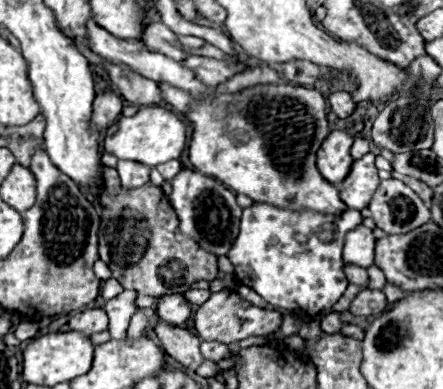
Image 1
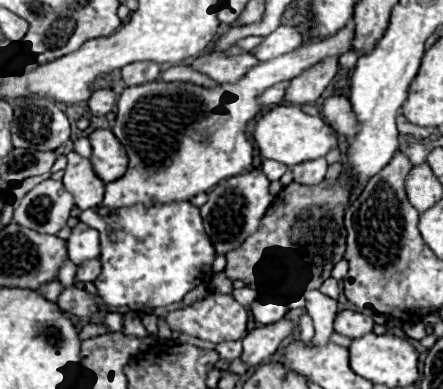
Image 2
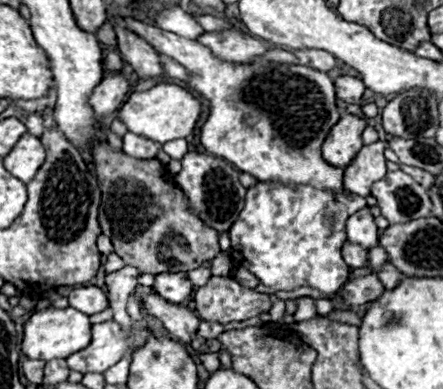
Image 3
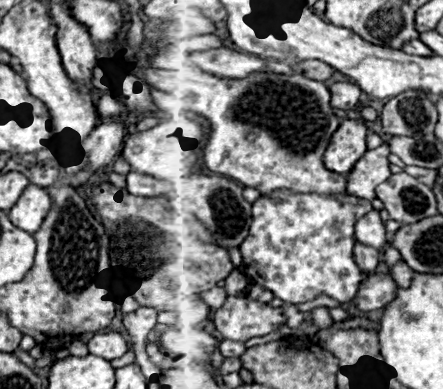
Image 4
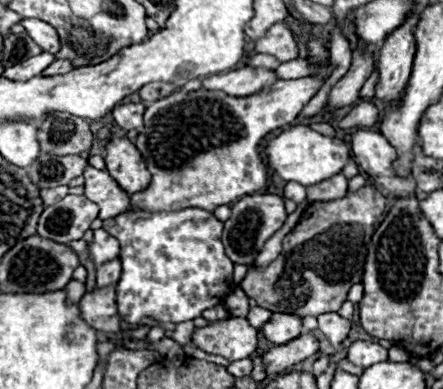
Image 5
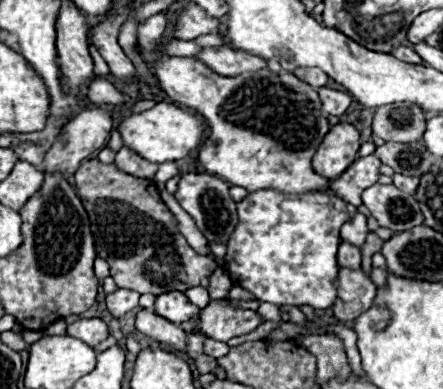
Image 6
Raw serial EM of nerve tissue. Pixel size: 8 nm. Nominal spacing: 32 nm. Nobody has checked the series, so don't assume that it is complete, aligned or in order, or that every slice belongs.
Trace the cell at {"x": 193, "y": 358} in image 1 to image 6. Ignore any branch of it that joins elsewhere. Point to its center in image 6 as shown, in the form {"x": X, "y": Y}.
{"x": 151, "y": 325}

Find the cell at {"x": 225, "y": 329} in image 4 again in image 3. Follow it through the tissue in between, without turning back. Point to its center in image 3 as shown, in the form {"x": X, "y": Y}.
{"x": 224, "y": 300}

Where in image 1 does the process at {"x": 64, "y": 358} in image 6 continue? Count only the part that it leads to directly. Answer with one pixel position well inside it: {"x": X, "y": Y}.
{"x": 56, "y": 358}

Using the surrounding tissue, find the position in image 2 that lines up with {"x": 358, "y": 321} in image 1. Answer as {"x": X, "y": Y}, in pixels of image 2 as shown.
{"x": 84, "y": 321}

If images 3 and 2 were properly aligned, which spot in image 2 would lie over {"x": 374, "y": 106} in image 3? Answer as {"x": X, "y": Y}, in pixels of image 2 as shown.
{"x": 77, "y": 117}

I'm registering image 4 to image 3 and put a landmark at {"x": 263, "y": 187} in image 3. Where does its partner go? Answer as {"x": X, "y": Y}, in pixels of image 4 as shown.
{"x": 270, "y": 202}

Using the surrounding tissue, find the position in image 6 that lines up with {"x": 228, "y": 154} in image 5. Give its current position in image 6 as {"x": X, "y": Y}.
{"x": 236, "y": 135}

